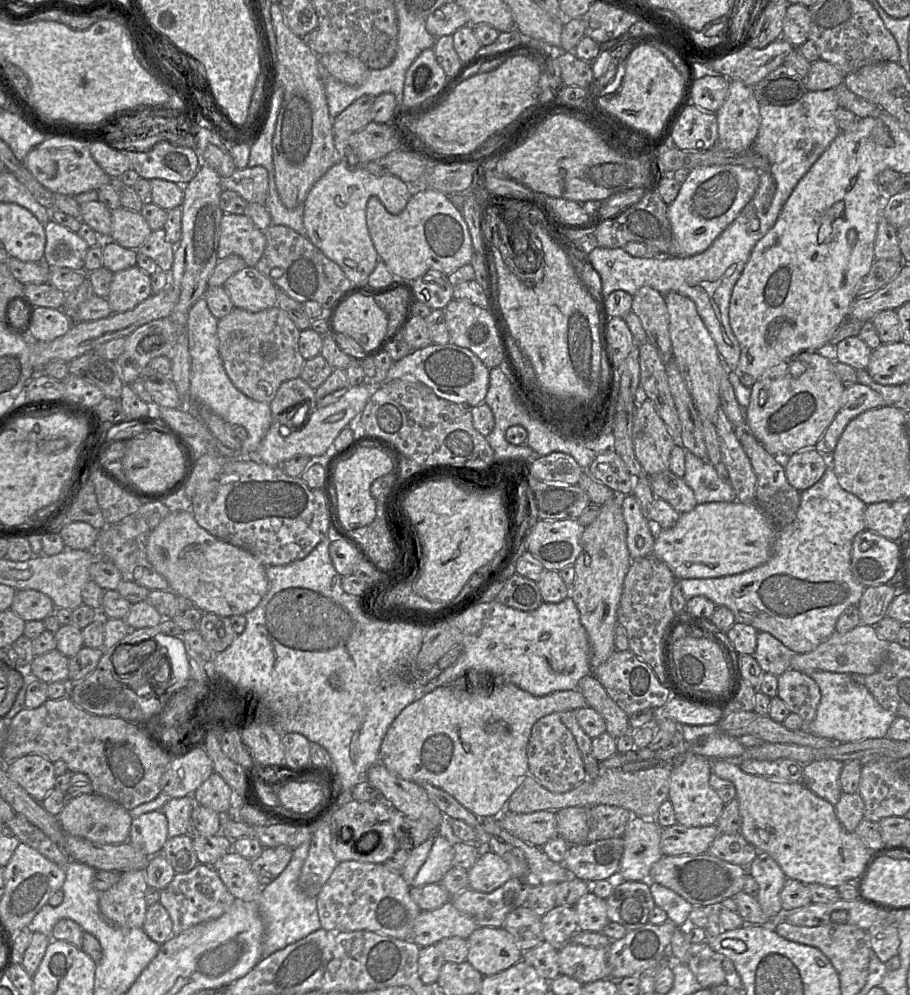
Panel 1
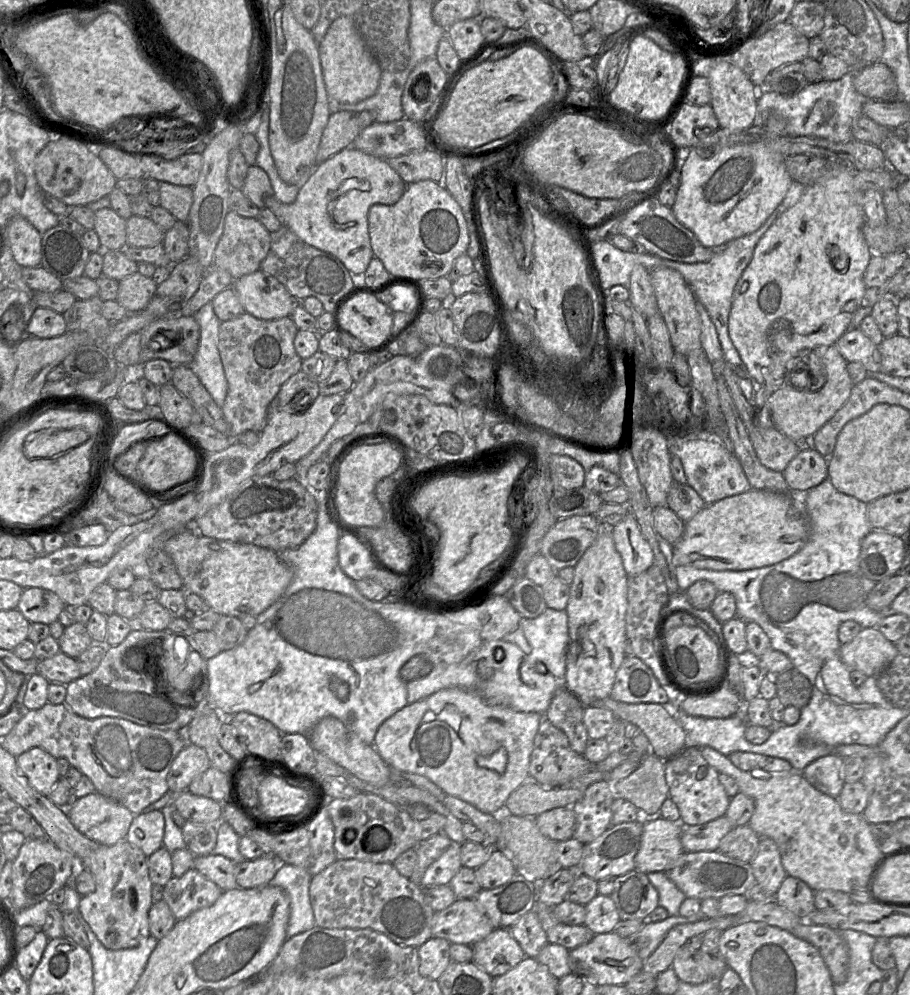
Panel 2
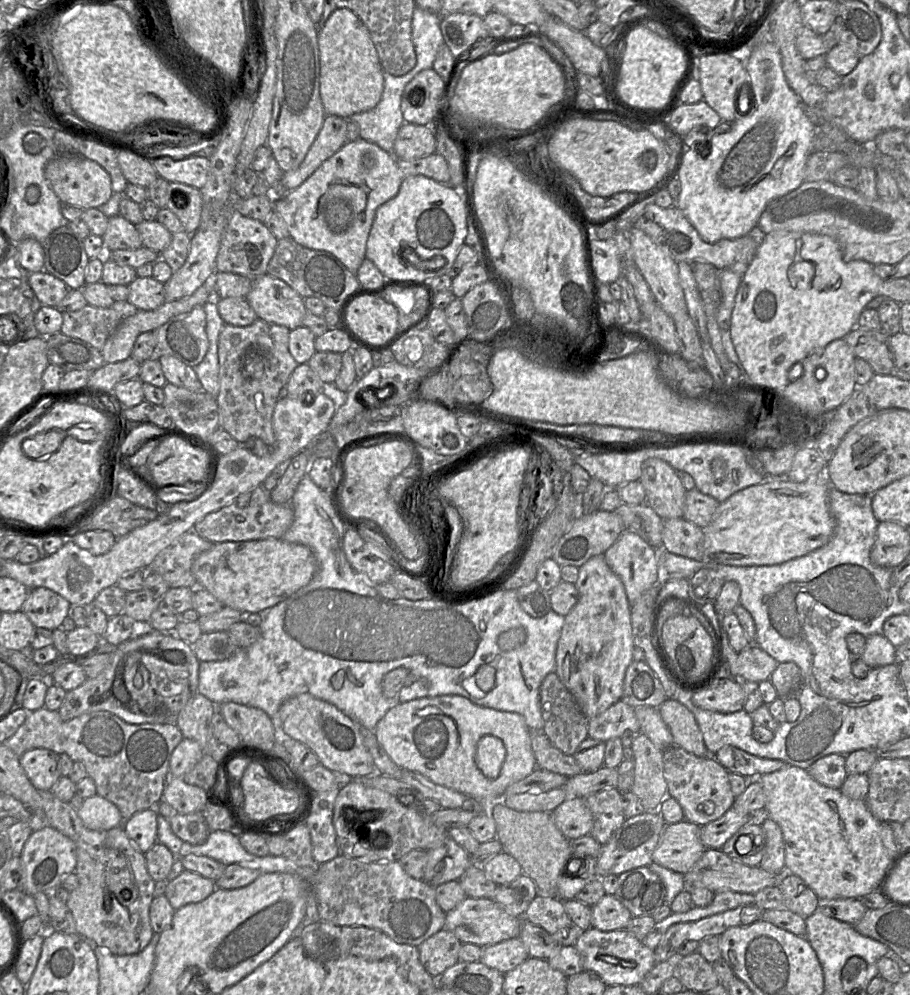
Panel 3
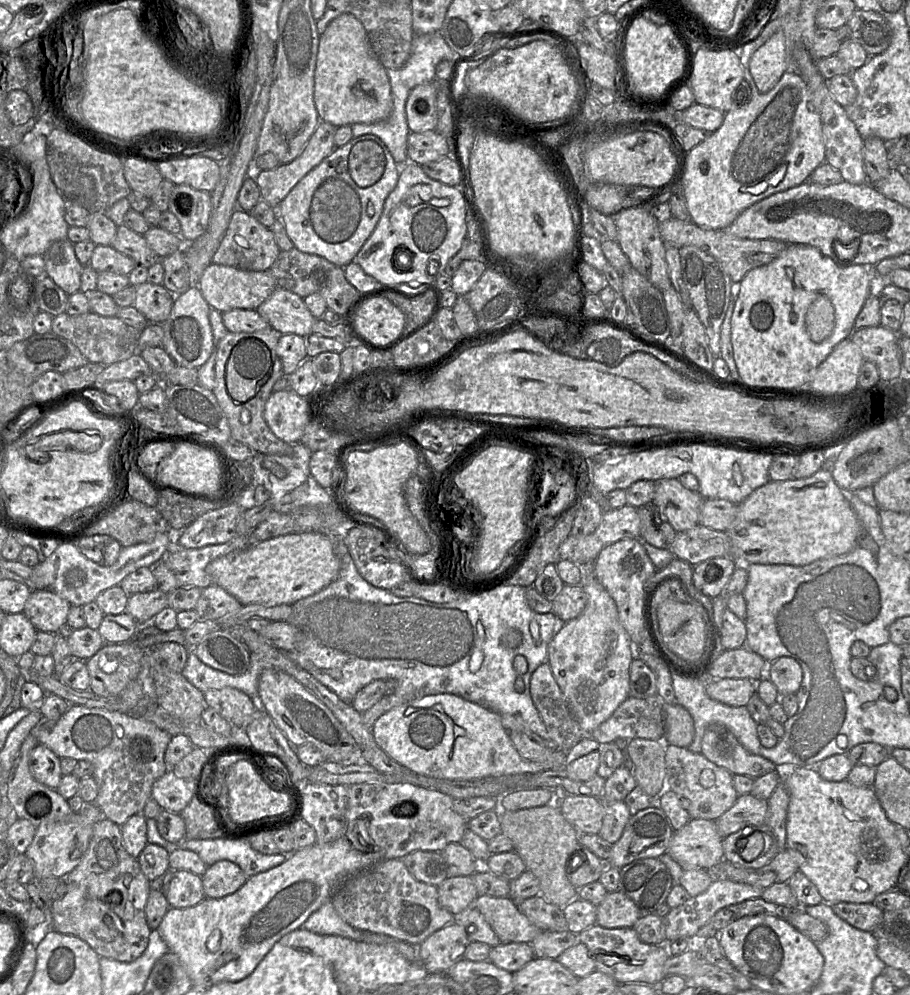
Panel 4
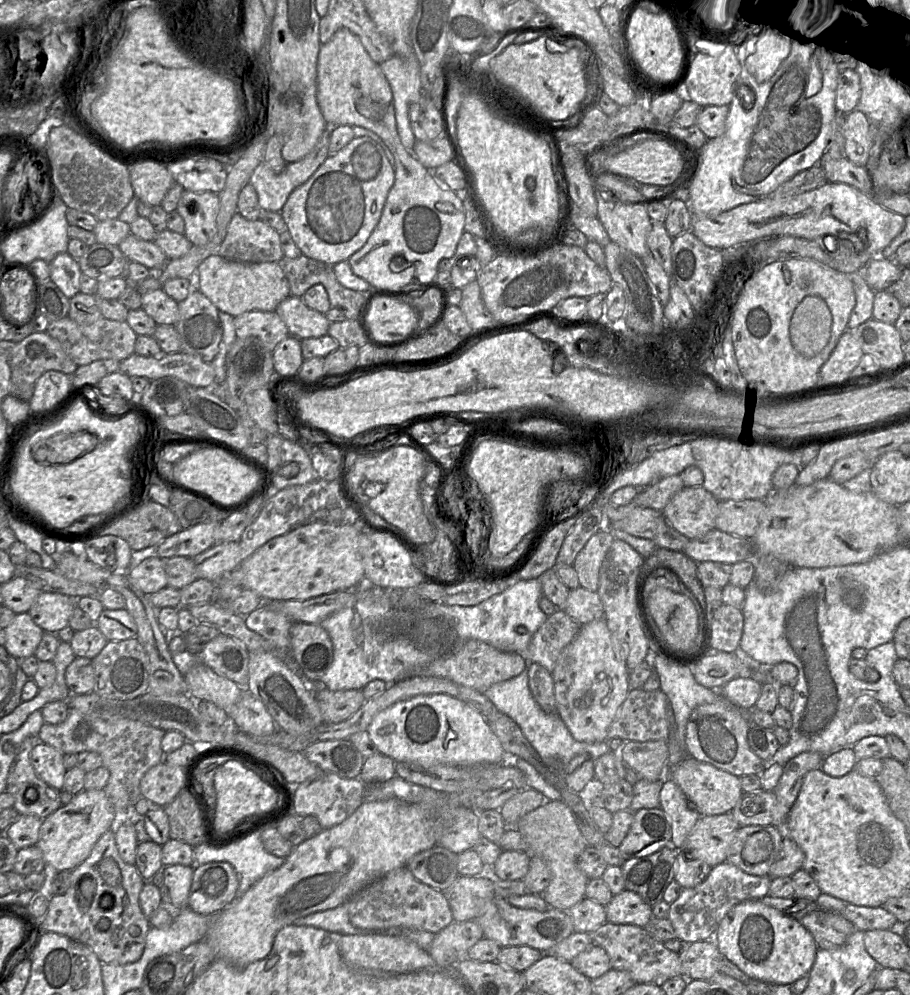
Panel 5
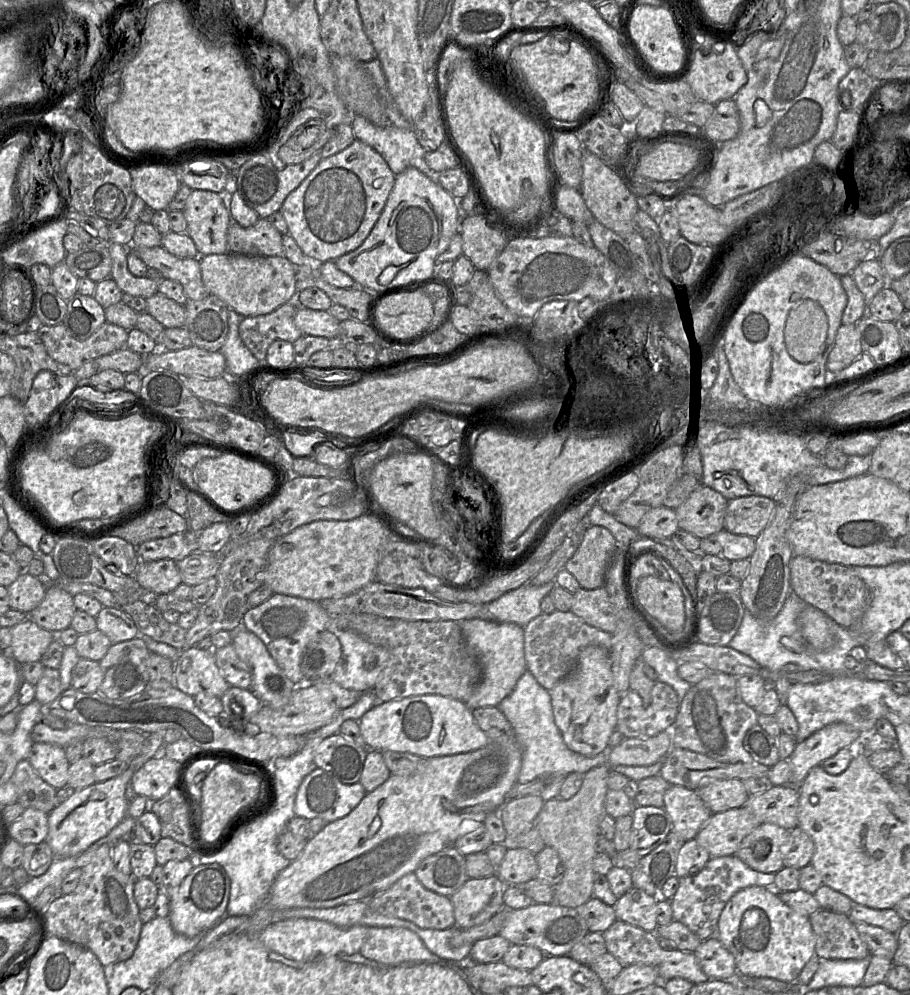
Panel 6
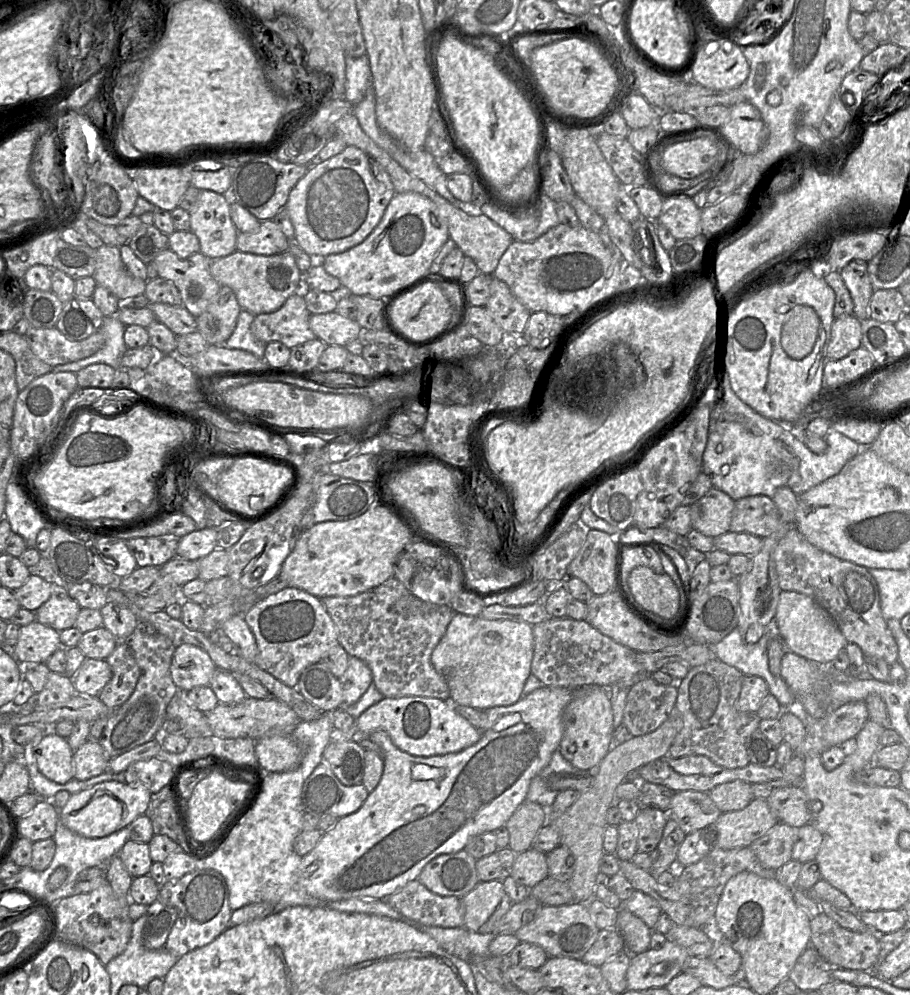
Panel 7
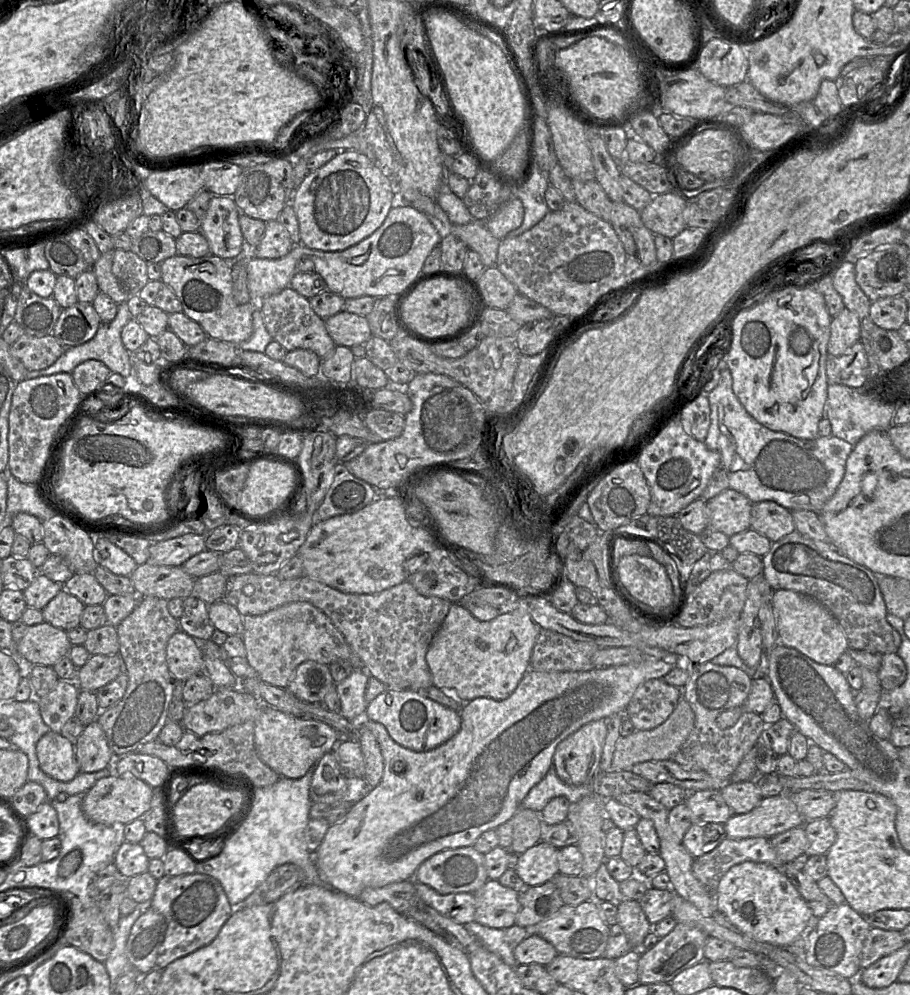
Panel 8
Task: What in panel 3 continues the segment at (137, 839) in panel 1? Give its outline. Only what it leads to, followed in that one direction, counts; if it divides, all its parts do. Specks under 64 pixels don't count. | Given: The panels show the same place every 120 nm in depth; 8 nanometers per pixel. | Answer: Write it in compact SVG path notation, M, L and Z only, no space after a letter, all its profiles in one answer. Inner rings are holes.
M152 809L142 810L122 825L129 839L143 853L157 842L157 816Z

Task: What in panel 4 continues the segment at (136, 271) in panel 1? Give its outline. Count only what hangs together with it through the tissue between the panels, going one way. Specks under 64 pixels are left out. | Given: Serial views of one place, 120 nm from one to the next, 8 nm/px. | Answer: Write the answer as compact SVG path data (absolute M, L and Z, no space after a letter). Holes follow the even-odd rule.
M145 282L135 286L134 307L142 313L149 323L162 323L170 315L174 295L163 284Z

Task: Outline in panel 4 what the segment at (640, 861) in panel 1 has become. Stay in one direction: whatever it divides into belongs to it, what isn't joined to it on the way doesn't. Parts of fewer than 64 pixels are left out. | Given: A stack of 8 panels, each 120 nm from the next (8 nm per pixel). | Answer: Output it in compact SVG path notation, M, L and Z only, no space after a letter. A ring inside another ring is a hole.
M691 819L681 829L674 831L668 845L667 853L678 862L683 870L708 870L724 860L722 841L723 838L717 830L715 821Z

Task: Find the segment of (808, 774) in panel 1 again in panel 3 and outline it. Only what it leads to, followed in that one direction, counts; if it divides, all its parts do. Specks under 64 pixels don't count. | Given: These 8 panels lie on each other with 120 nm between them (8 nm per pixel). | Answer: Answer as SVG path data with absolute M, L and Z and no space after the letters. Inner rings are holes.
M829 754L812 763L807 771L818 783L833 789L840 789L848 775L845 761L844 755Z

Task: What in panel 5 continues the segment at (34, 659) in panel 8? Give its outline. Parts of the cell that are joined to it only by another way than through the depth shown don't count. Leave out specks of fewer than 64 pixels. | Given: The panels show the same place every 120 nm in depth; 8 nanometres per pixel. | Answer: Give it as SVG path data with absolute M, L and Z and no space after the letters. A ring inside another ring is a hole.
M27 612L16 614L4 630L6 641L3 646L16 659L34 655L44 634Z

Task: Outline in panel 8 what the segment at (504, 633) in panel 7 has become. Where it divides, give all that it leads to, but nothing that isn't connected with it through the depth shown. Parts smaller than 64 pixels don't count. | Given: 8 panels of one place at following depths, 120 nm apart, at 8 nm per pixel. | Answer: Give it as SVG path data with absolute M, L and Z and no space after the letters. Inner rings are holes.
M452 603L426 652L426 662L432 674L433 685L462 702L470 702L479 697L507 699L530 669L530 658L540 630L541 627L523 609L499 614L490 621L480 621L462 605Z

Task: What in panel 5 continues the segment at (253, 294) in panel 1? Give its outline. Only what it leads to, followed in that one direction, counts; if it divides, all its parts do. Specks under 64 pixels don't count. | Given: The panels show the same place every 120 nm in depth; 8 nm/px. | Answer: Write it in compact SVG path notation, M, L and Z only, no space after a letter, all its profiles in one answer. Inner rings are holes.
M288 296L279 303L275 312L284 321L290 335L298 339L328 334L330 321L325 314L309 308L301 297Z

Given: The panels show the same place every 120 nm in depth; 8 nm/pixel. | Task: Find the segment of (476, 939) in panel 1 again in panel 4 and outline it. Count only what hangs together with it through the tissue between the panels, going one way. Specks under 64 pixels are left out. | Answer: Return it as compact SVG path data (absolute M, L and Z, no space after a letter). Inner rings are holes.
M517 942L494 946L489 961L497 967L514 973L529 963L535 954L530 943Z

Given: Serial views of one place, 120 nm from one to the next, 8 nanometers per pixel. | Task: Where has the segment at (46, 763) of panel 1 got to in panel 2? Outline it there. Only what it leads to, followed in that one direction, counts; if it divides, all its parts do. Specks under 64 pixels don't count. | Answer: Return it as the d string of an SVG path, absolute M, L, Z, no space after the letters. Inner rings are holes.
M34 747L16 757L20 772L30 785L43 795L49 795L59 781L57 759L45 750Z

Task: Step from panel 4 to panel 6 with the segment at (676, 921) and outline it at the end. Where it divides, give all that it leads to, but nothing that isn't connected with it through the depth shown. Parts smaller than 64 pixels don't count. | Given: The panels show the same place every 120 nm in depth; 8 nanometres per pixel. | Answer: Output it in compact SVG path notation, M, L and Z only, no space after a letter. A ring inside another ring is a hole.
M735 855L711 857L698 873L679 878L679 887L670 900L673 920L679 921L695 933L701 941L716 935L719 917L733 895L750 887L773 888L775 874L753 870Z

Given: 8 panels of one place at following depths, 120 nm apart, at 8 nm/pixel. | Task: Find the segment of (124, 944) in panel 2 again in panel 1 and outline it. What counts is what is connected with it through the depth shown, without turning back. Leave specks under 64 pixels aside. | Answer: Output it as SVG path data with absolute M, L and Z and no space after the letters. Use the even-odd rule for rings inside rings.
M144 870L120 873L118 882L100 893L99 909L111 923L123 928L142 928L148 905Z

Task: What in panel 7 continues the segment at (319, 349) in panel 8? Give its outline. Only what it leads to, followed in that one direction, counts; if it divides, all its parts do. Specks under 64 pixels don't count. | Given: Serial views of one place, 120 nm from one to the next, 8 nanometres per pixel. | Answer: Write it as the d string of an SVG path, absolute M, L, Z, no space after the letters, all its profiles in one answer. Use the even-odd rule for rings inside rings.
M299 290L276 311L256 315L251 332L262 343L279 341L291 349L316 338L309 327L309 317L302 290Z

